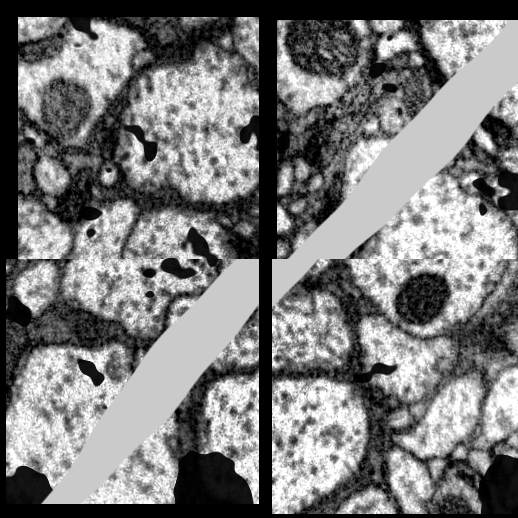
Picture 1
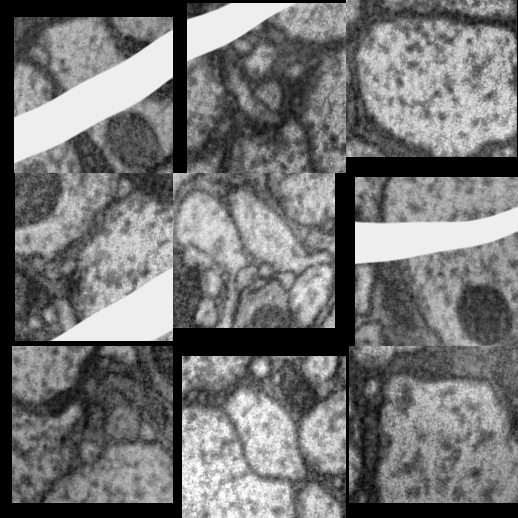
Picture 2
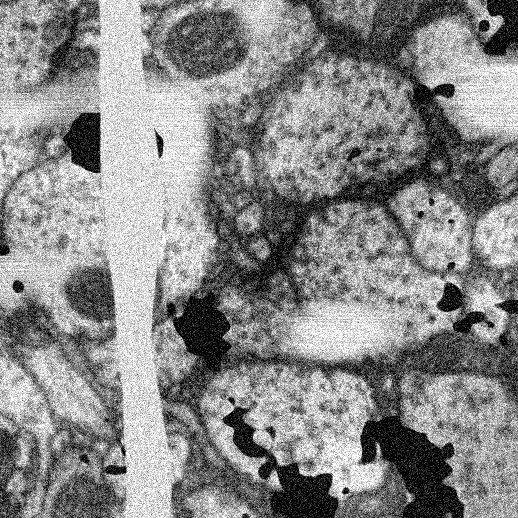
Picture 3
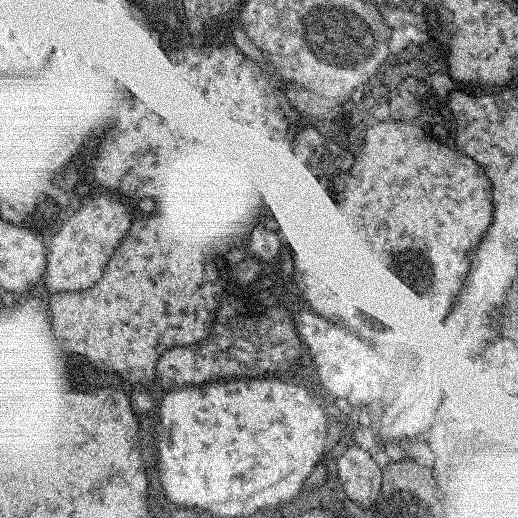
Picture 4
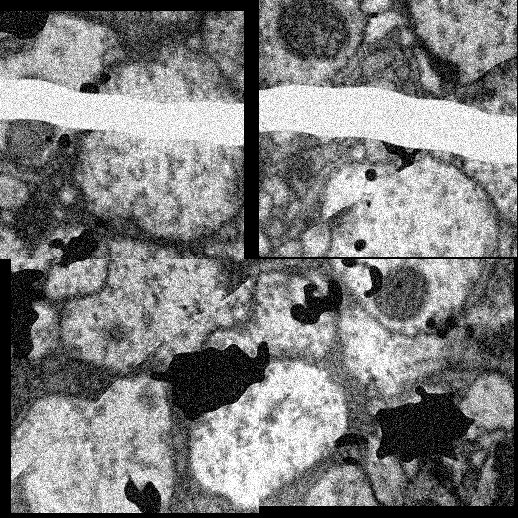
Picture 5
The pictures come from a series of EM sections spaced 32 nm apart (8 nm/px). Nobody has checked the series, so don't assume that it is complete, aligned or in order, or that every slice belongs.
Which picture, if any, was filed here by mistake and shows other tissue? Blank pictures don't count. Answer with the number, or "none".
none

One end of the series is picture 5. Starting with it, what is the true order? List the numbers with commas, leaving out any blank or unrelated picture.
5, 1, 2, 3, 4

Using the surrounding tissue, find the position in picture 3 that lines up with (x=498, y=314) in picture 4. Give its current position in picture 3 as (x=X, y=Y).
(x=1, y=328)

